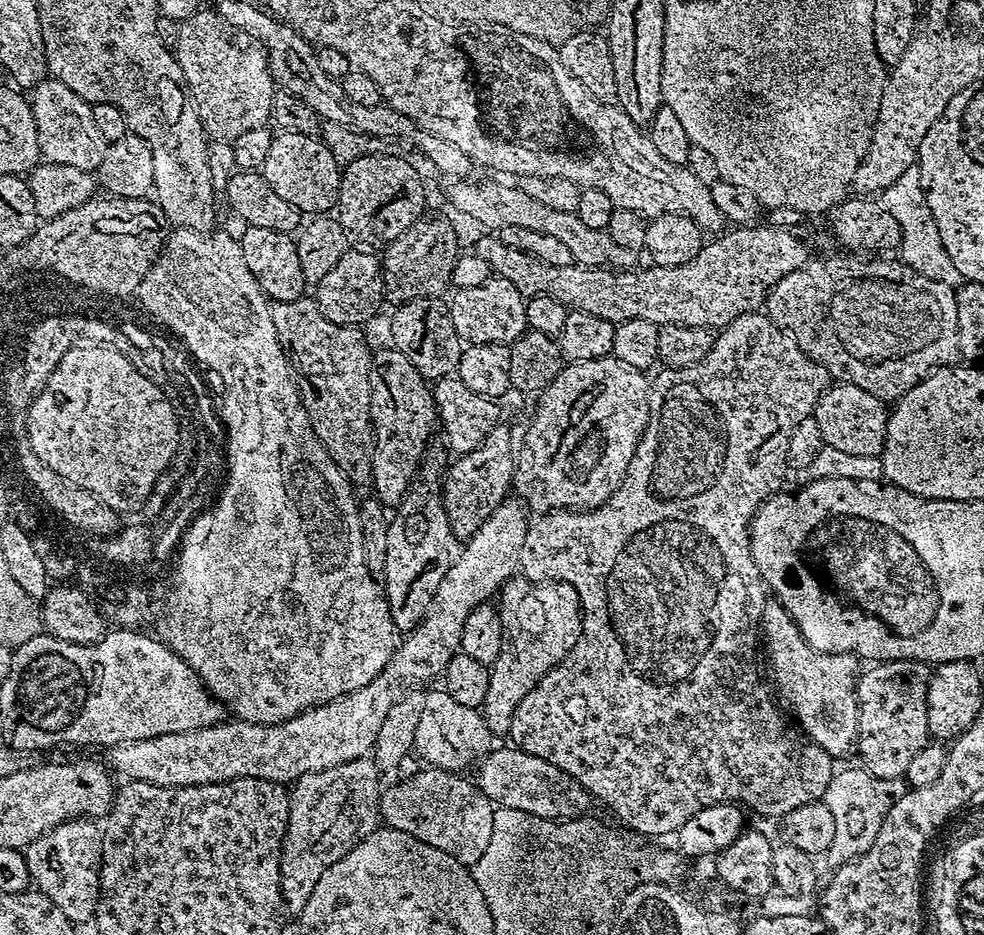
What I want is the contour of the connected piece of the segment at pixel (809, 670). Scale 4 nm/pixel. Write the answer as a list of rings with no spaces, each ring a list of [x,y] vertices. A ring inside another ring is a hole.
[[[775,598],[765,603],[760,622],[762,644],[768,647],[766,664],[772,667],[775,691],[778,696],[780,691],[779,699],[784,699],[796,711],[795,723],[799,731],[834,758],[846,755],[851,748],[853,751],[860,734],[856,682],[862,668],[861,661],[850,652],[814,650],[798,630],[794,618],[790,618],[788,611]]]

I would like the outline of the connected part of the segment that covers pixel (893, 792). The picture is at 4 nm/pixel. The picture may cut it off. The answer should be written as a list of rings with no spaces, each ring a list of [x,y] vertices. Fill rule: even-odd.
[[[863,767],[848,768],[845,772],[837,771],[824,795],[824,803],[830,806],[830,814],[834,814],[834,830],[836,831],[835,851],[840,851],[840,860],[851,861],[852,836],[861,836],[865,845],[871,846],[882,830],[882,822],[888,811],[892,809],[892,801],[904,795],[906,784],[903,779],[883,780],[870,774]]]

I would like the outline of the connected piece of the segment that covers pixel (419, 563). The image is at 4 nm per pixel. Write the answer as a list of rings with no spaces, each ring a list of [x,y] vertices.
[[[433,443],[420,459],[412,485],[406,490],[388,521],[386,534],[386,570],[382,590],[386,595],[390,618],[397,633],[409,634],[423,622],[432,608],[438,586],[454,559],[454,537],[444,505],[444,475],[450,452],[443,443]]]

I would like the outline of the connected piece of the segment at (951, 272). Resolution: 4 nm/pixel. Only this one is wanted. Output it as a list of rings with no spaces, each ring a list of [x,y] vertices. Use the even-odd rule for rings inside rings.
[[[919,167],[906,170],[906,174],[902,174],[893,185],[886,188],[882,193],[882,205],[901,227],[898,256],[903,263],[922,274],[922,278],[946,282],[946,286],[954,289],[965,283],[965,273],[960,272],[954,262],[950,262],[950,254],[946,254],[946,246],[942,246],[942,234],[938,234],[938,222],[934,222],[934,214],[930,214],[930,206],[926,206]]]

